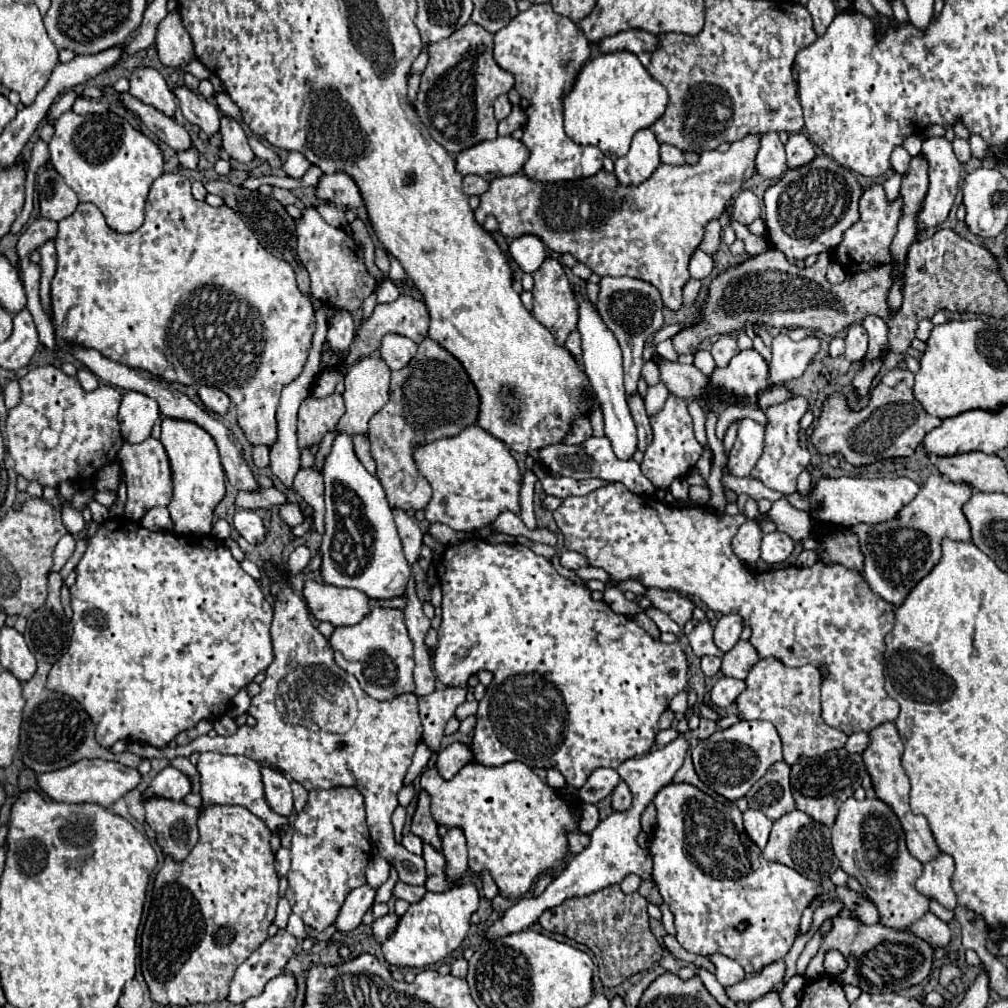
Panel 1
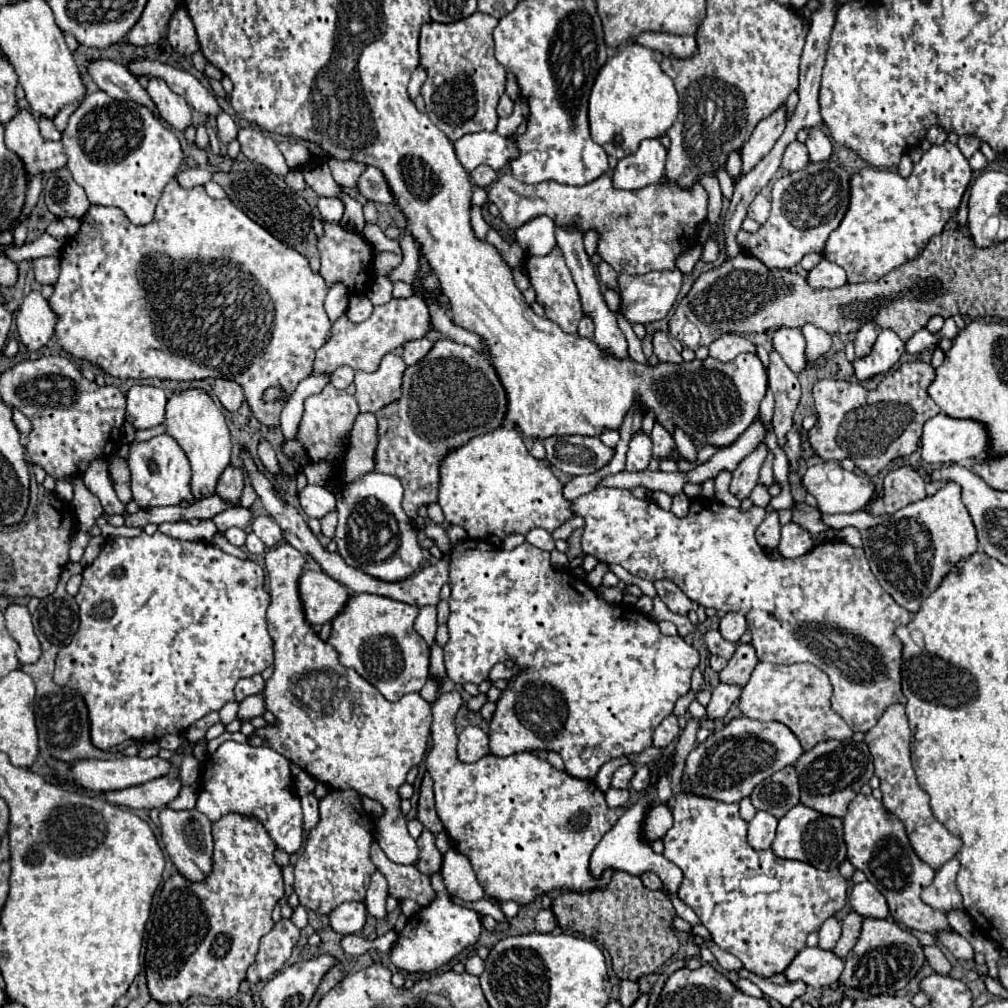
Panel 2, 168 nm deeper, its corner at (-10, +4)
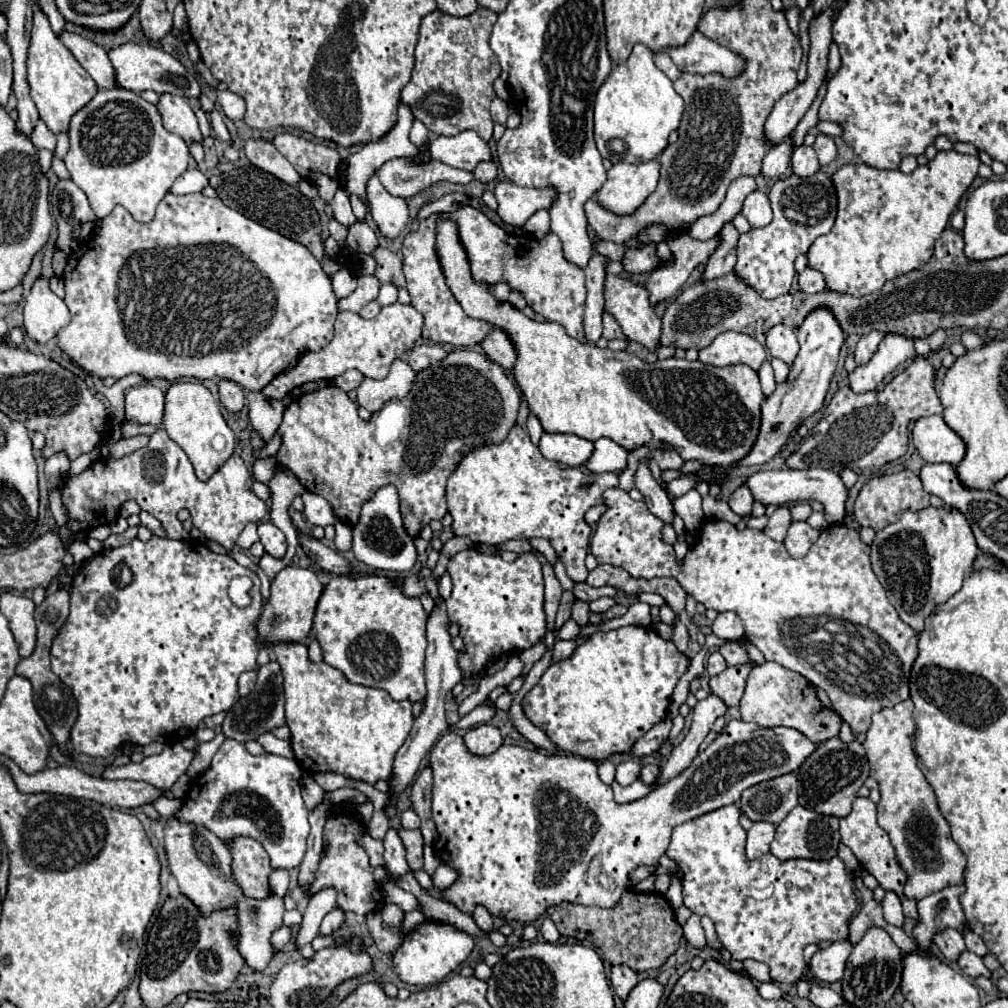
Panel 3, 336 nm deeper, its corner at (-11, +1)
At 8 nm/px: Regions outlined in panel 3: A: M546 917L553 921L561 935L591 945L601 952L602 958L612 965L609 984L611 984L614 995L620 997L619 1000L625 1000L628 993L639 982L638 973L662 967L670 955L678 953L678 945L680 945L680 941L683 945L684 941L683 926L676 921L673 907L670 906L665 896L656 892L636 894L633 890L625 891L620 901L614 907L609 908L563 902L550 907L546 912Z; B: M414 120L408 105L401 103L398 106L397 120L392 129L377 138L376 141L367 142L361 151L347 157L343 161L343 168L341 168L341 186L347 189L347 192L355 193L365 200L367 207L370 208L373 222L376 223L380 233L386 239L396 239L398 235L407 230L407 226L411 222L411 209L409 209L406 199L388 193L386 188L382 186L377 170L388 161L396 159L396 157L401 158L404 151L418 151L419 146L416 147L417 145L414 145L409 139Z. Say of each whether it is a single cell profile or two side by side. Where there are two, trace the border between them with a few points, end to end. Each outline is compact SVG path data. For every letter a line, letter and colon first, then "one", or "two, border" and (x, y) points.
A: two, border (612, 966), (621, 963), (627, 964), (637, 973)
B: two, border (376, 172), (367, 179), (364, 185), (365, 199)

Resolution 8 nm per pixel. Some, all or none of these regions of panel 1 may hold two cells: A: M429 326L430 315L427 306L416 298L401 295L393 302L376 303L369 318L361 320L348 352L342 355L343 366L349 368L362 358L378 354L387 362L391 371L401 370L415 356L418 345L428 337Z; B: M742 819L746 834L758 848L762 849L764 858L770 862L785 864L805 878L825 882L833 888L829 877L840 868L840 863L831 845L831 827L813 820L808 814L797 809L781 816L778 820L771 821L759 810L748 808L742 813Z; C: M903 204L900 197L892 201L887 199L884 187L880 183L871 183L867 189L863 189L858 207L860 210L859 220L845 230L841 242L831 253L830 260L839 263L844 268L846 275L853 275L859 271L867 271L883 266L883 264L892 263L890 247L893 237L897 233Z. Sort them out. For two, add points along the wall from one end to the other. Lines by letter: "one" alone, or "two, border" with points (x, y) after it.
A: two, border (418, 344), (404, 335), (387, 333), (381, 339), (376, 351), (377, 353)
B: two, border (773, 821), (768, 835), (764, 849)
C: one

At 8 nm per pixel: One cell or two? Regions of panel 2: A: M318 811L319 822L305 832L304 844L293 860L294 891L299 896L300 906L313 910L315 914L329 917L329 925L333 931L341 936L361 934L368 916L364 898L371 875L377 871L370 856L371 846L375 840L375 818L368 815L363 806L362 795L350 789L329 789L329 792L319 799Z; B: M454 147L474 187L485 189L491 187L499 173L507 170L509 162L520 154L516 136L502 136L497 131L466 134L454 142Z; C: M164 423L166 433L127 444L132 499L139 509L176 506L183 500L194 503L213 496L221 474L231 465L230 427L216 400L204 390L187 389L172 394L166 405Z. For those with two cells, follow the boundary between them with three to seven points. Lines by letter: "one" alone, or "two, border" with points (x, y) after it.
A: two, border (363, 901), (344, 901), (327, 915)
B: two, border (469, 172), (477, 165), (486, 164), (498, 173)
C: two, border (165, 433), (168, 433), (175, 440), (188, 460), (191, 472), (189, 489), (194, 500)

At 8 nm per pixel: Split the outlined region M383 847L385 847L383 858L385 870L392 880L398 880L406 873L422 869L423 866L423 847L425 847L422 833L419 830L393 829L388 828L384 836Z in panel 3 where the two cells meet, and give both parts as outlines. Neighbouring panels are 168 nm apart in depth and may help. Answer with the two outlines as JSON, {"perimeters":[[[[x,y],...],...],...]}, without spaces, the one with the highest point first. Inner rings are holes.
{"perimeters":[[[[388,828],[384,836],[383,847],[385,847],[383,858],[385,870],[392,880],[398,880],[406,873],[411,872],[410,866],[406,862],[405,847],[396,829]]],[[[400,828],[397,833],[402,840],[406,852],[406,862],[411,871],[422,869],[423,847],[425,847],[422,833],[419,830]]]]}

